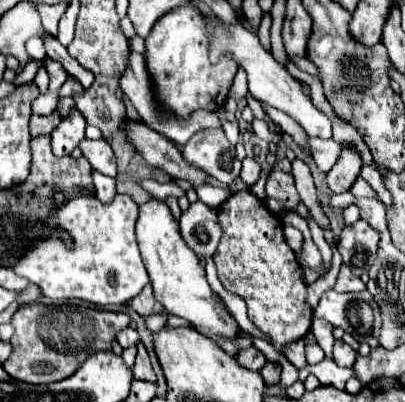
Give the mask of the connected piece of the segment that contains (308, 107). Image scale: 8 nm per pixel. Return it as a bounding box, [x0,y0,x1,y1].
[209,22,331,138]

